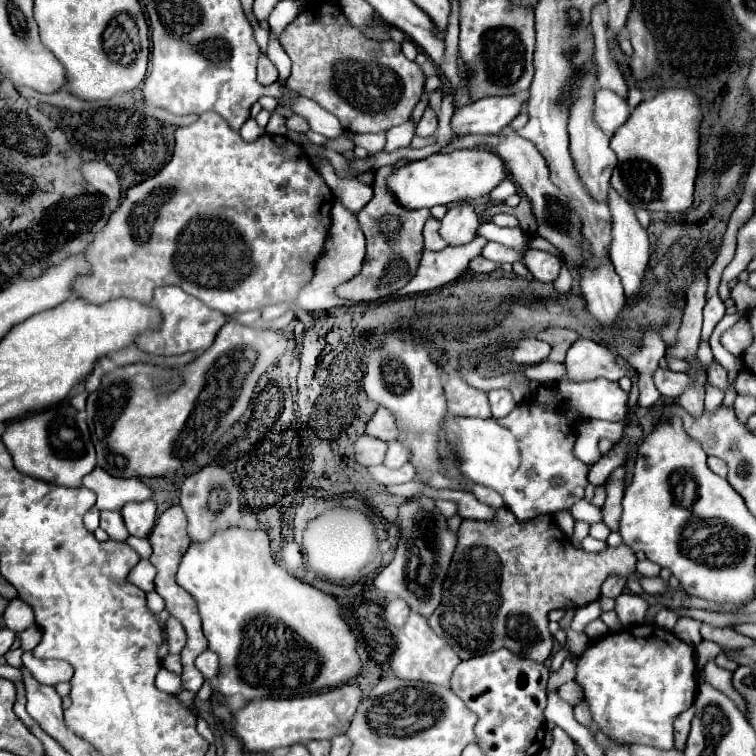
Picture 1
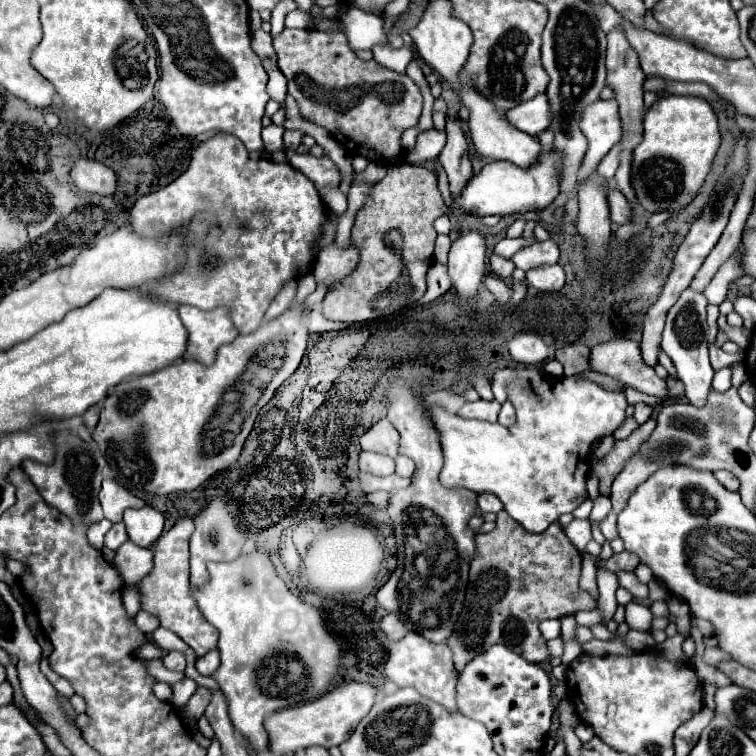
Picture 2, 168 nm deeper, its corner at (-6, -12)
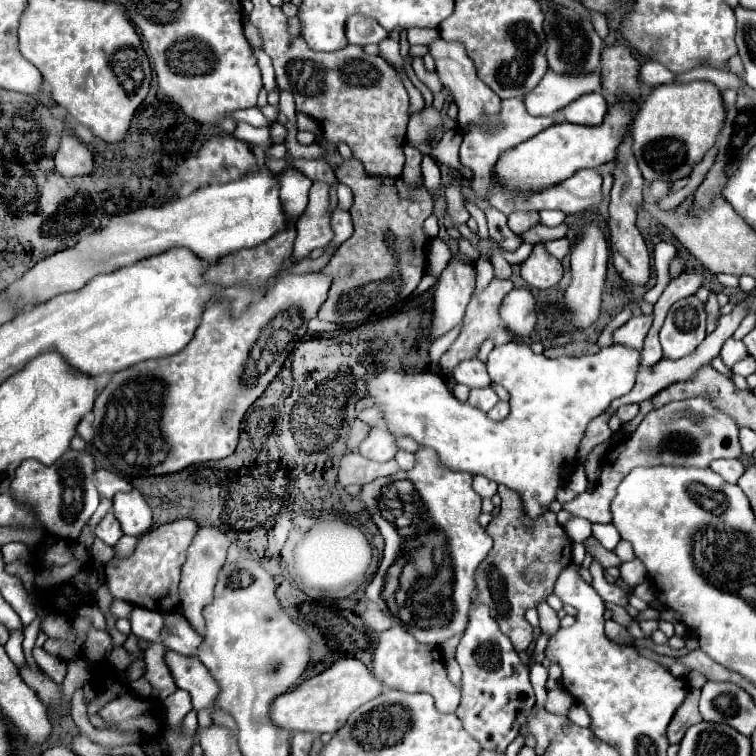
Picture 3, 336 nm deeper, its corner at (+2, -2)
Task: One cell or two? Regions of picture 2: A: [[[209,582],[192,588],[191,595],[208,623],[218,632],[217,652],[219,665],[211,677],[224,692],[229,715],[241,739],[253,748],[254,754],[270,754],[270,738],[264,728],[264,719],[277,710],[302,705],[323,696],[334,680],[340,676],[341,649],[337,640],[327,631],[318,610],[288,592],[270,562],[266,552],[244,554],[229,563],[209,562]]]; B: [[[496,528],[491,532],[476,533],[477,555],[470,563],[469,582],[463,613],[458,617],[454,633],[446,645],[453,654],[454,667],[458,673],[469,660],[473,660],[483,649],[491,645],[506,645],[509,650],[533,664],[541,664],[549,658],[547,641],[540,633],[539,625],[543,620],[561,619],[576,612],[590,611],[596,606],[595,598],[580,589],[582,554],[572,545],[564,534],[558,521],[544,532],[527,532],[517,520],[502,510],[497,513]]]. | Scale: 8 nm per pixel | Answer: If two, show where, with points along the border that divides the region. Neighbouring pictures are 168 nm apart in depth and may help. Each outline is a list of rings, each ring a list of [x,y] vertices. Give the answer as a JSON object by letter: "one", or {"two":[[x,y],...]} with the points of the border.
{"A":"one","B":"one"}

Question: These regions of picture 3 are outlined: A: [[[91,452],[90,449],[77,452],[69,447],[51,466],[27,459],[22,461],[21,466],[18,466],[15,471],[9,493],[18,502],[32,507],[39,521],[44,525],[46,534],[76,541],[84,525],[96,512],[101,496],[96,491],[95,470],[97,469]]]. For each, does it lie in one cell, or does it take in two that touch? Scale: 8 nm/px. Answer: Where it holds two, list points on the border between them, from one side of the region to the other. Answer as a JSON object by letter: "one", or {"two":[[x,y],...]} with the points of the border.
{"A":"one"}

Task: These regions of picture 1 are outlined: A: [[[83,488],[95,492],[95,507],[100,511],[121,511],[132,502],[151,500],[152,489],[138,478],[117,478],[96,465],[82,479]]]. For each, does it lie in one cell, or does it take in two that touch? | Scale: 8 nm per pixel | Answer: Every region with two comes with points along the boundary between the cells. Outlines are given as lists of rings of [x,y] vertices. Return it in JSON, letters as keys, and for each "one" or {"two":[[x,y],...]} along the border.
{"A":"one"}

